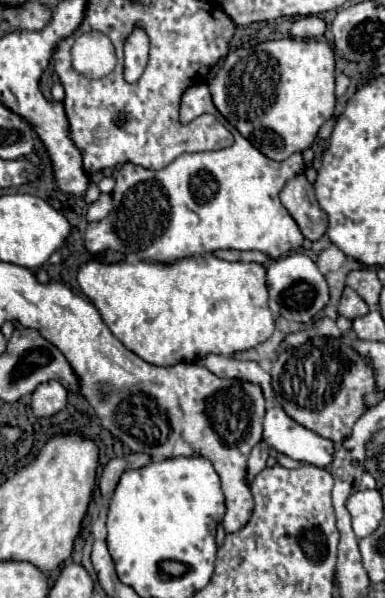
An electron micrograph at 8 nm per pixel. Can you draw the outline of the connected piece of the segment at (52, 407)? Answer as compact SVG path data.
M58 381L42 383L32 395L32 409L36 417L52 417L66 407L68 391Z

